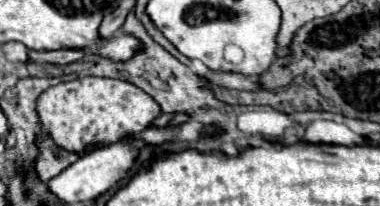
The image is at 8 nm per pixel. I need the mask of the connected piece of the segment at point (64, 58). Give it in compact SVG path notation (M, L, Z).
M60 49L60 51L28 51L28 61L44 61L44 63L56 63L56 65L68 65L74 61L80 61L84 57L84 51L78 49Z

